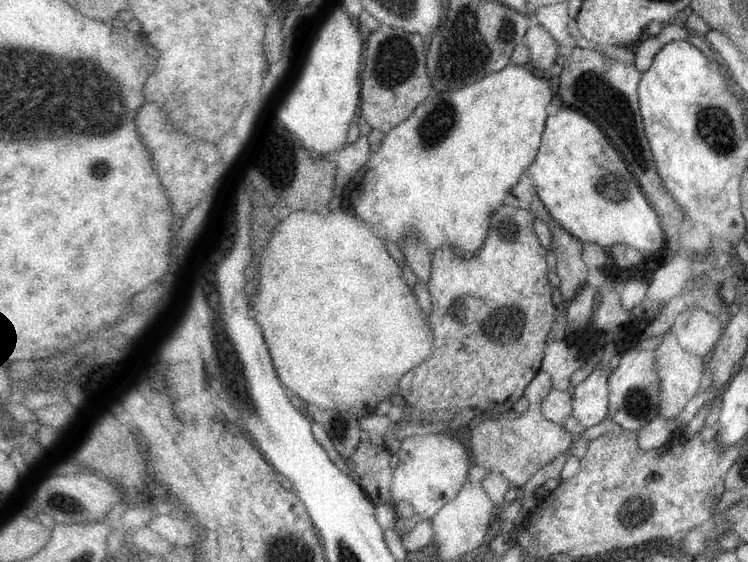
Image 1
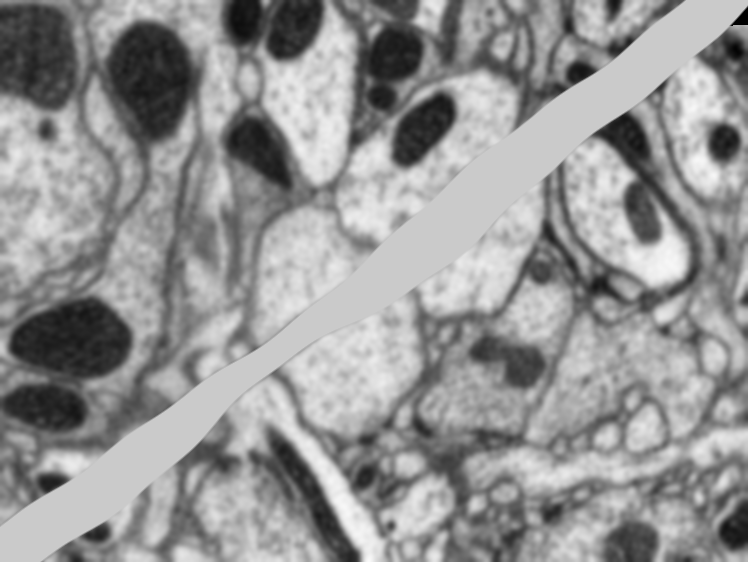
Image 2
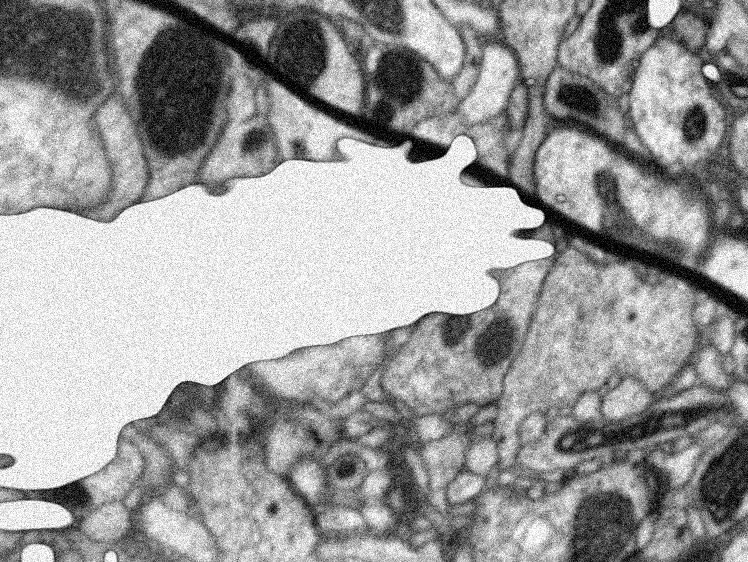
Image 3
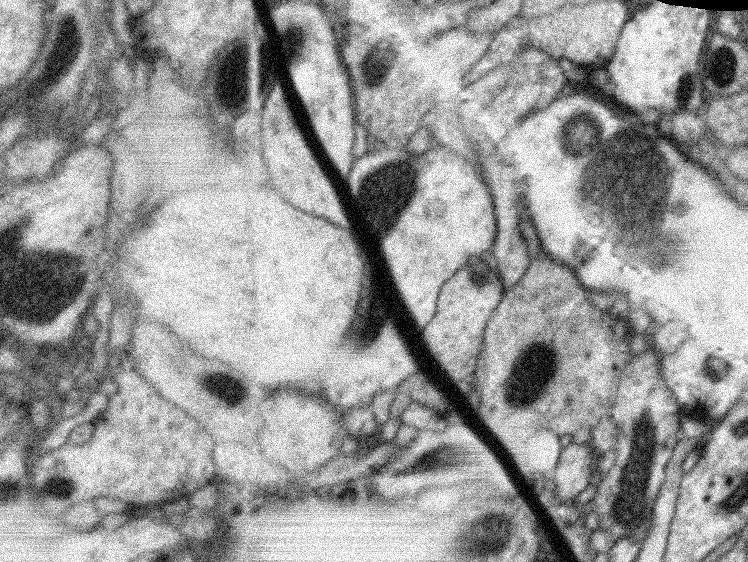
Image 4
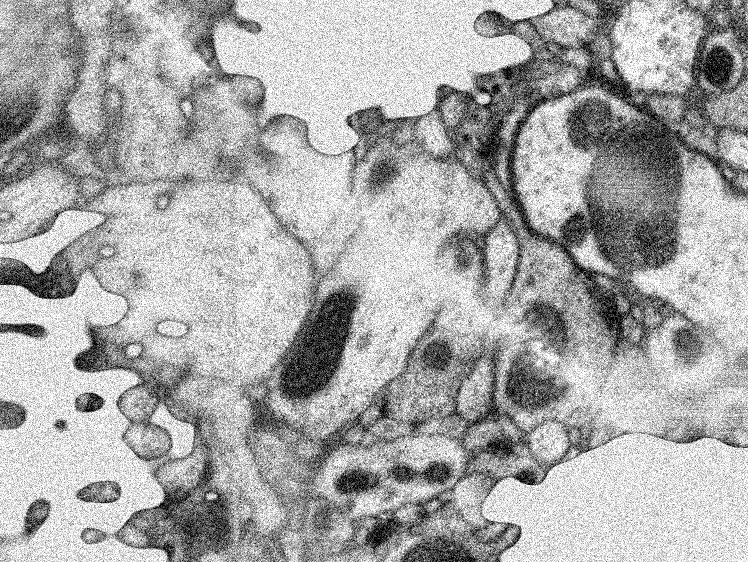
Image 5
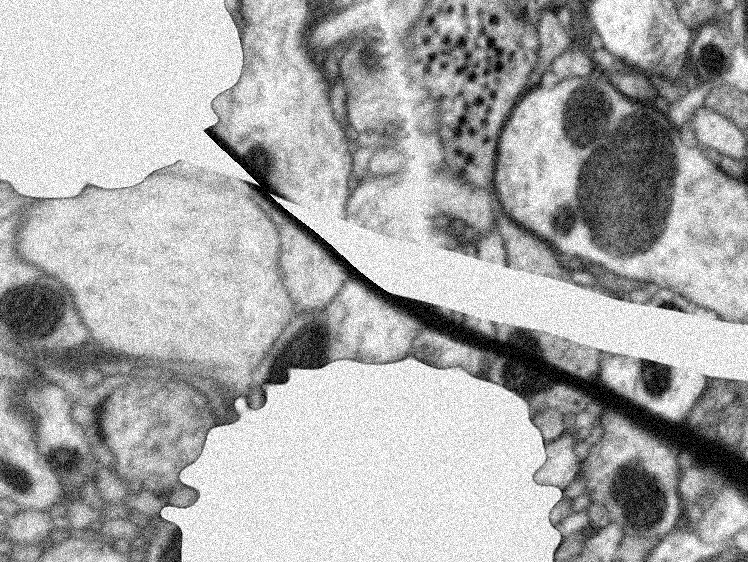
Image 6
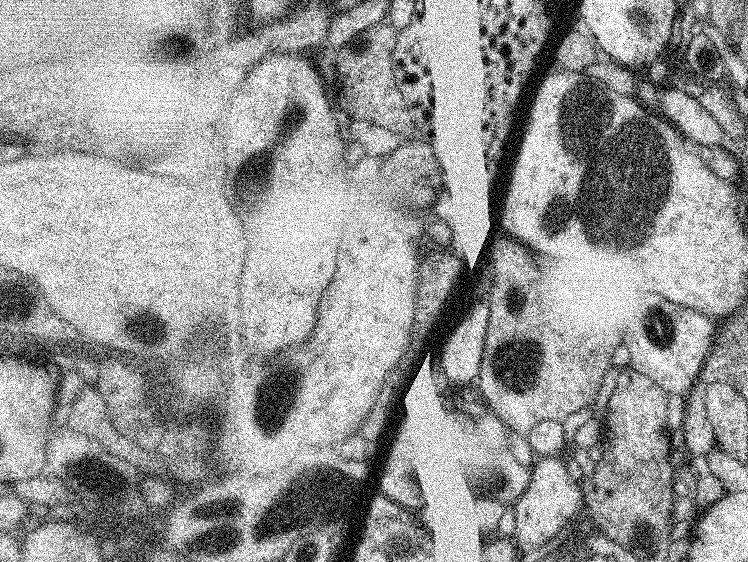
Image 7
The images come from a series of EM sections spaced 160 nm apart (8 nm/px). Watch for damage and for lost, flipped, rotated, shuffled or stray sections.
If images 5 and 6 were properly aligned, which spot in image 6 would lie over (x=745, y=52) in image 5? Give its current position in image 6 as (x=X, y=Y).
(x=745, y=45)

